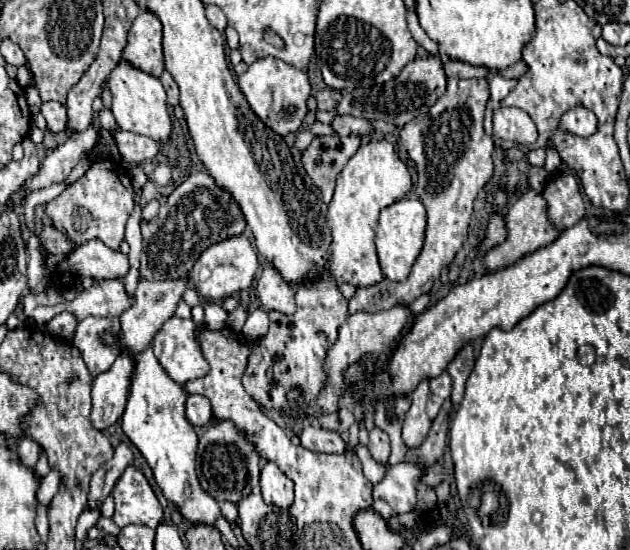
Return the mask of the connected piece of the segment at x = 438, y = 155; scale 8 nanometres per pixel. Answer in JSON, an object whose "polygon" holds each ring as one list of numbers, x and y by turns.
{"polygon":[[459,79,457,81,457,93,451,95,451,89,449,89,437,101,435,115,433,115,433,109,431,109,429,115,419,115,417,119,409,121,401,129,401,143,405,145,405,149,409,151,409,157,417,165,417,193,419,193,423,205,427,209,425,245,423,245,423,251,417,257,417,261,415,261,415,265,413,265,413,269,411,269,405,283,395,283,395,281,383,279,383,281,371,285,371,287,357,289,353,299,349,301,349,315,359,313,359,311,377,313,377,311,387,311,395,305,413,303,423,293,431,291,433,281,439,277,441,269,453,261,455,253,459,251,459,247,463,245,463,241,467,237,467,227,469,227,469,219,471,219,471,211,473,211,473,199,477,197,481,187,493,175,493,161,491,161,493,139,487,137,485,131,483,131,483,115,485,115,487,101,489,101,489,83,487,83,487,79]]}

